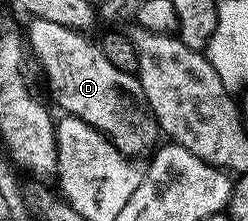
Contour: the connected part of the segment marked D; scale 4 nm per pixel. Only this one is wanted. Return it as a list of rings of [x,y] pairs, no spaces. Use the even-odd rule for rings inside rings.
[[[34,18],[28,24],[28,49],[30,46],[34,56],[41,61],[45,78],[66,115],[82,118],[90,126],[104,132],[126,156],[137,156],[133,154],[149,149],[152,151],[158,145],[157,119],[152,108],[137,97],[143,95],[143,84],[136,74],[119,72],[119,68],[107,60],[100,45],[88,42],[80,30],[72,30],[63,24],[51,24],[51,20],[42,18]],[[129,94],[135,94],[138,99]]]

